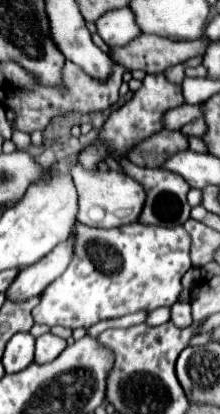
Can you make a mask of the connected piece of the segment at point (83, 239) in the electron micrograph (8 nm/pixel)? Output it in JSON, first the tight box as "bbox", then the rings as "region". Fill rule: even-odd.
{"bbox":[33,222,191,328],"region":[[[75,222],[73,230],[75,246],[73,246],[73,260],[67,266],[67,270],[51,282],[41,302],[33,308],[33,318],[37,324],[47,326],[65,326],[65,328],[89,328],[97,324],[99,320],[107,318],[119,318],[131,312],[151,312],[161,306],[173,306],[179,302],[179,296],[183,292],[181,278],[191,268],[189,260],[189,234],[183,230],[183,226],[165,228],[165,226],[143,226],[139,222],[119,226],[119,228],[91,228],[81,222]]]}

